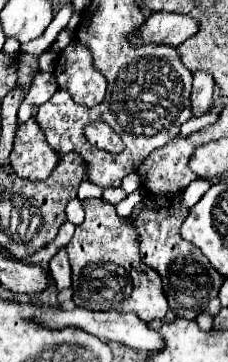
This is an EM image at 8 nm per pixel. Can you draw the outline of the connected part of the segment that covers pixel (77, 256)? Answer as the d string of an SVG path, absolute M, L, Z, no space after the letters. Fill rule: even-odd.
M84 199L84 223L76 227L72 241L66 245L72 265L74 303L94 311L132 311L142 321L162 319L168 311L160 275L140 259L140 237L132 217L120 217L104 199ZM110 283L116 287L116 299L110 299Z

